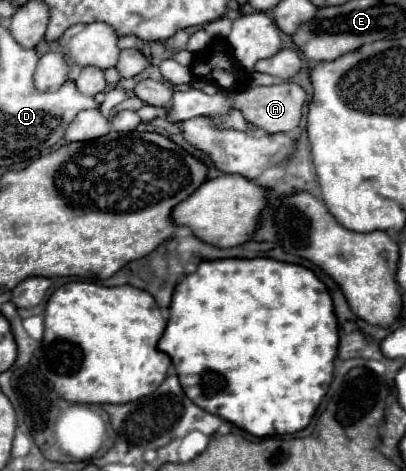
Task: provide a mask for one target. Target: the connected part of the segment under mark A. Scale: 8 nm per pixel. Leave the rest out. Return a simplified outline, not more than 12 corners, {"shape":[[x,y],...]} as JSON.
{"shape":[[293,82],[235,94],[233,106],[269,134],[301,122],[305,90]]}

